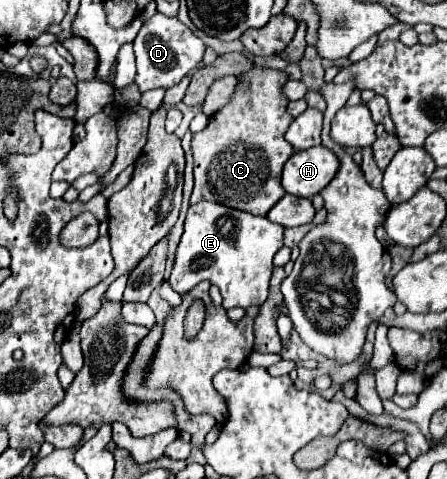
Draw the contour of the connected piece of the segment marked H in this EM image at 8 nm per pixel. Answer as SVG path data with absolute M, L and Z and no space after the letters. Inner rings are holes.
M324 145L296 151L284 165L282 187L296 197L314 197L334 179L338 167L338 155Z

